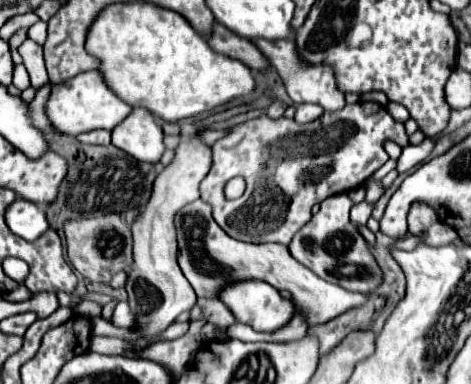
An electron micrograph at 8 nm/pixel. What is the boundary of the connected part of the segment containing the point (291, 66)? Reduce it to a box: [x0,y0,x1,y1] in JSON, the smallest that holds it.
[253,39,345,113]

